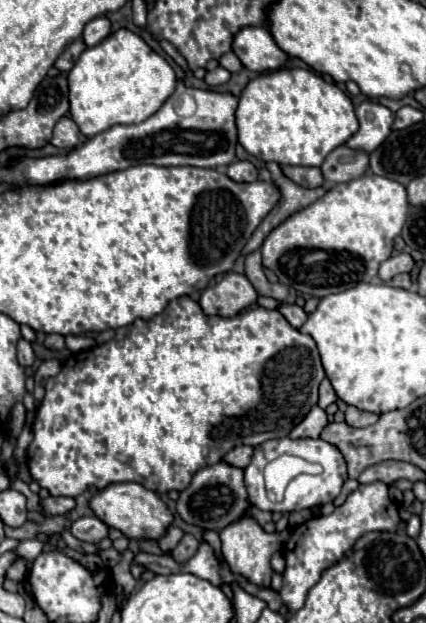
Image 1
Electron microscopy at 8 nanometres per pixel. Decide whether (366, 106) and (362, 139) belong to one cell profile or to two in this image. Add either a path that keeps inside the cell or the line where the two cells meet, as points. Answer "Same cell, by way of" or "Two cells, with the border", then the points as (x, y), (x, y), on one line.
Same cell, by way of (364, 124)

